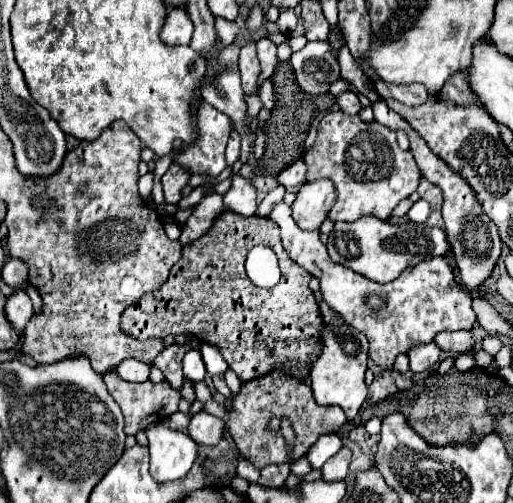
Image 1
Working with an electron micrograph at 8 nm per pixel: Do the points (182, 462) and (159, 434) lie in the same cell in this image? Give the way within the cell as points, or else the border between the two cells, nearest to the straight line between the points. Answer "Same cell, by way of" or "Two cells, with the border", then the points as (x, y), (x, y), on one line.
Same cell, by way of (169, 450)

